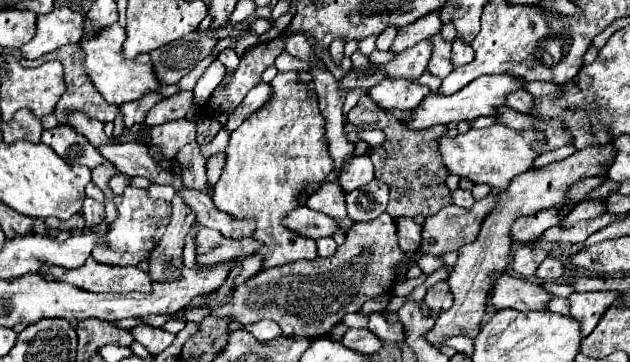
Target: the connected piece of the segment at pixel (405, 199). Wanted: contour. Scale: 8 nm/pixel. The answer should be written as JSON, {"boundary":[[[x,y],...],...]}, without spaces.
{"boundary":[[[364,95],[358,105],[348,113],[348,123],[358,129],[380,129],[386,133],[386,141],[372,149],[372,165],[374,165],[374,177],[382,179],[390,187],[390,203],[386,213],[390,217],[414,217],[416,213],[422,213],[428,217],[430,213],[440,211],[442,207],[452,205],[450,189],[446,187],[446,169],[442,169],[440,157],[438,157],[438,137],[442,137],[444,129],[424,129],[424,131],[412,131],[406,129],[392,113],[378,109],[374,101],[370,101],[368,95]]]}

